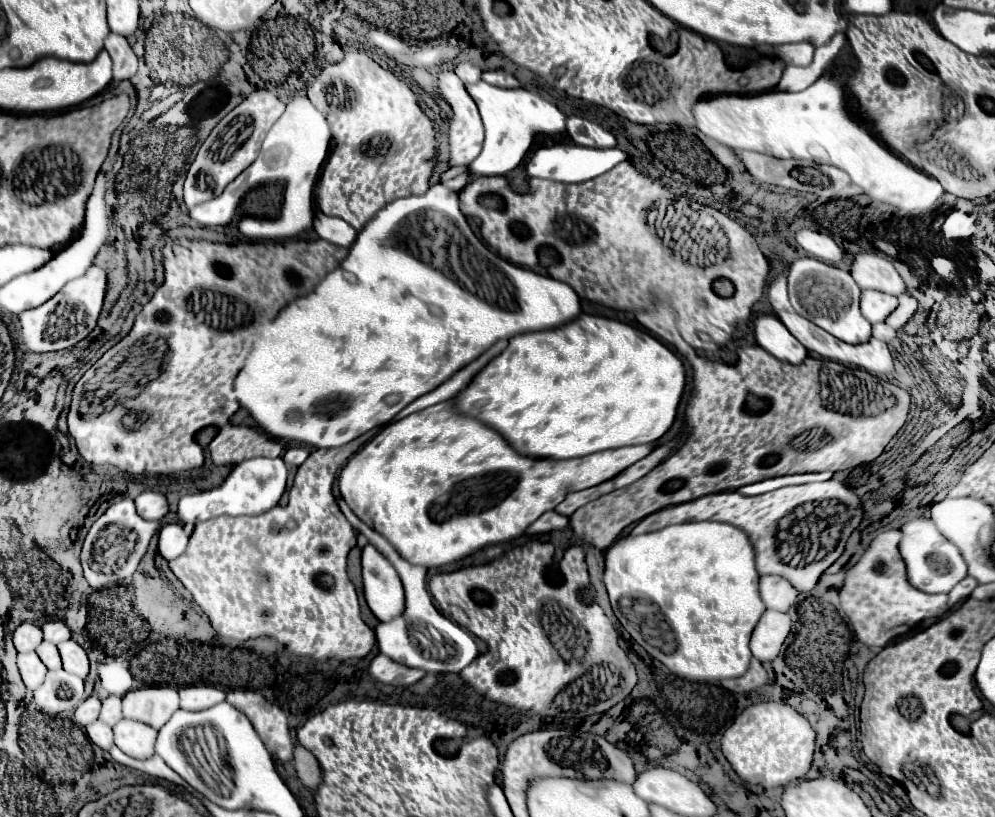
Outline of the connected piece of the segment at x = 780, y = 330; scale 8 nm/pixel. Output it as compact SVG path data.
M759 315L755 319L755 341L783 363L799 365L807 357L807 349L789 333L777 315Z

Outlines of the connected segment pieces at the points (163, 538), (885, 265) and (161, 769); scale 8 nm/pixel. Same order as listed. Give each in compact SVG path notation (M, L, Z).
M169 523L159 533L159 551L167 561L173 561L185 551L187 541L189 541L189 537L181 529L181 525Z
M859 253L851 265L851 275L861 289L875 289L889 295L903 295L905 283L889 259L875 253Z
M111 747L109 753L113 755L113 759L117 759L121 765L129 769L137 769L141 773L147 773L159 779L167 779L167 781L181 781L181 777L173 769L169 769L169 765L159 755L153 755L149 759L133 759L133 757L127 757L119 747Z

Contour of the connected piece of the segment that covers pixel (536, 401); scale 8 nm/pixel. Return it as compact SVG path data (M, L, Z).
M581 313L557 329L523 333L509 339L507 349L475 375L455 401L461 413L477 417L499 431L521 455L573 459L605 449L657 441L673 425L683 389L685 365L659 339L621 321Z

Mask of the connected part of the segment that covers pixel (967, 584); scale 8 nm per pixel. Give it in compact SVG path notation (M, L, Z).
M967 577L963 583L959 583L959 585L949 593L949 603L955 605L955 603L959 603L961 599L967 599L977 585L979 585L979 583L977 583L973 577Z

